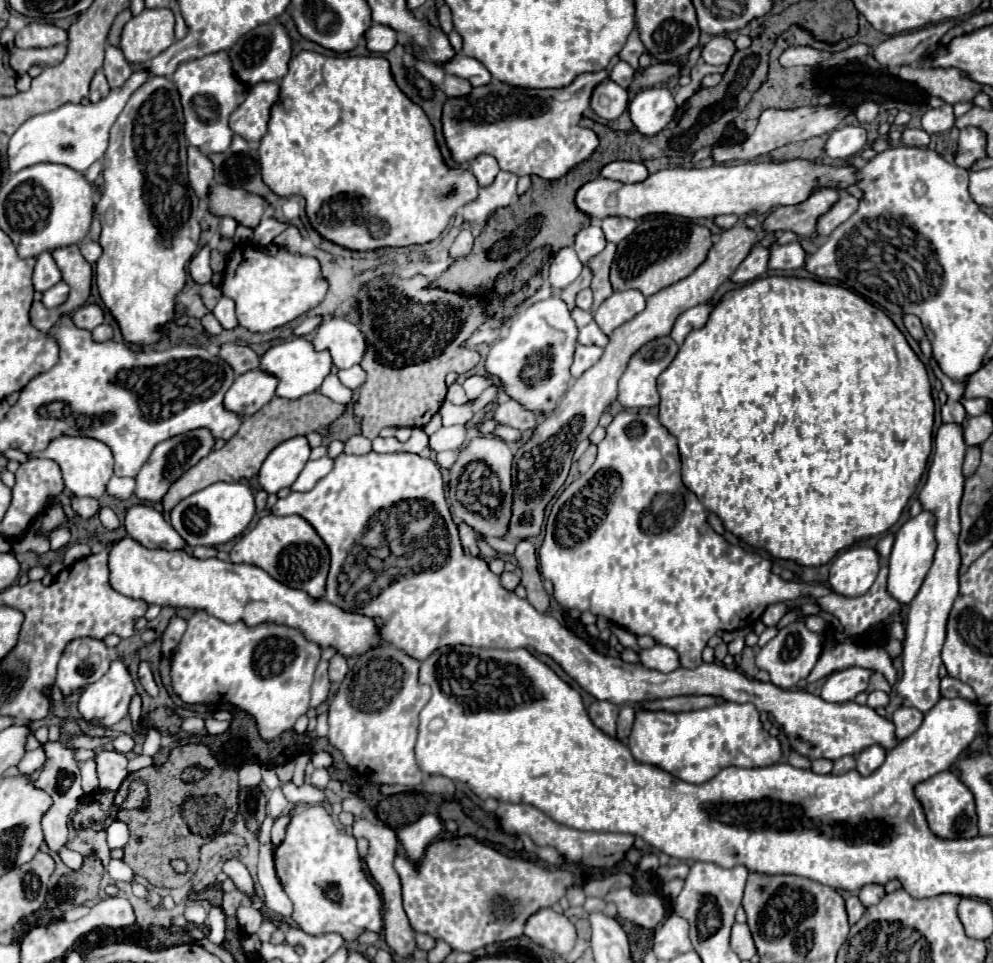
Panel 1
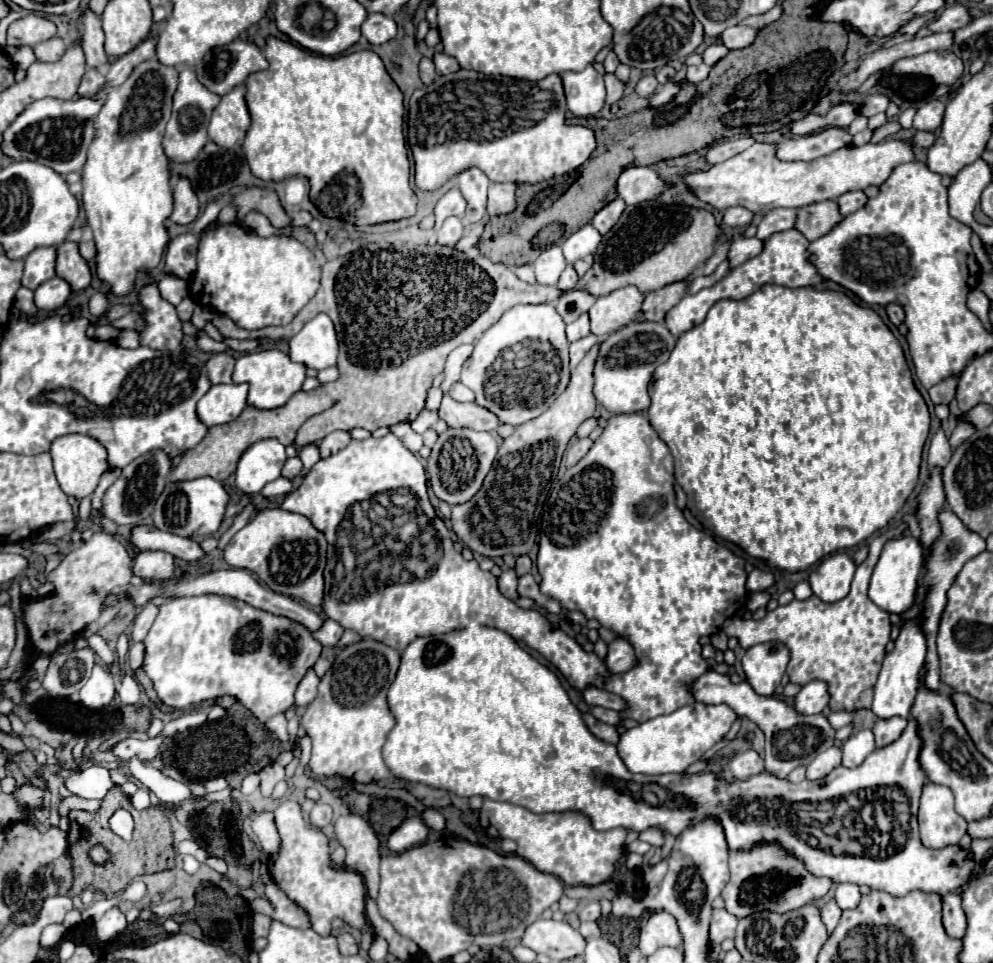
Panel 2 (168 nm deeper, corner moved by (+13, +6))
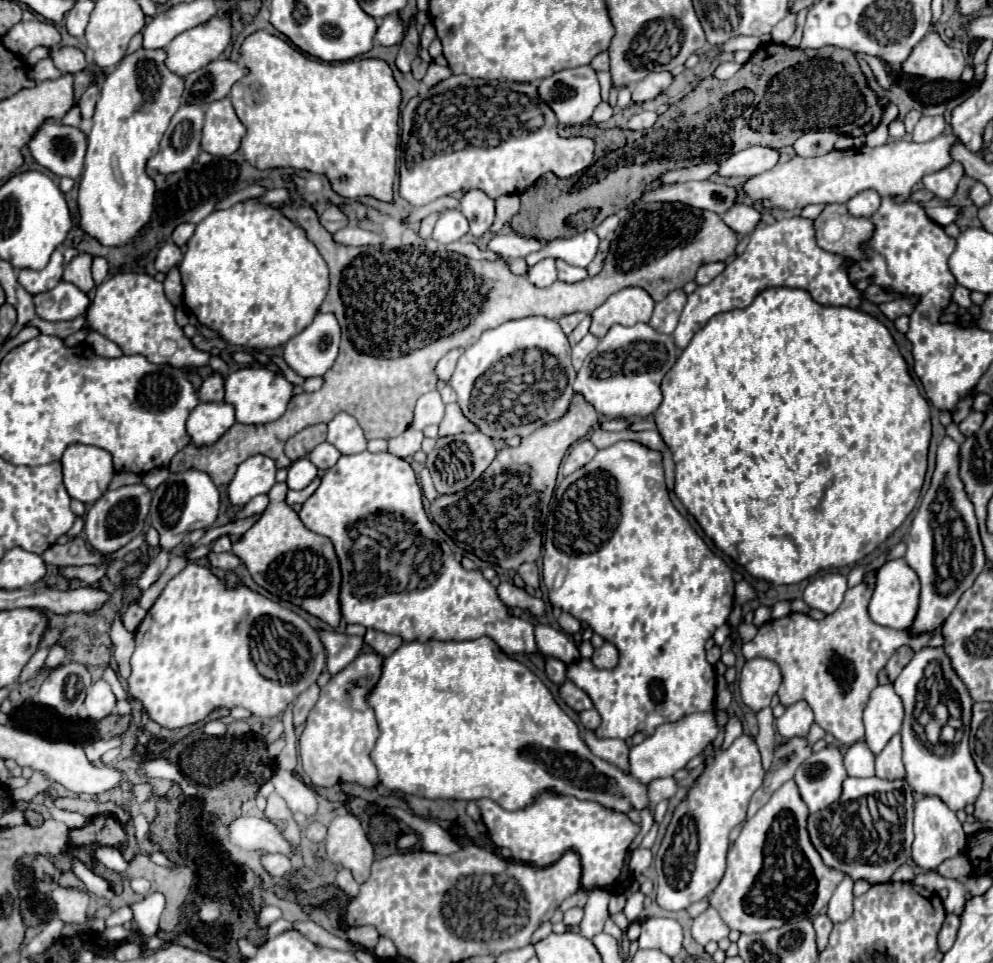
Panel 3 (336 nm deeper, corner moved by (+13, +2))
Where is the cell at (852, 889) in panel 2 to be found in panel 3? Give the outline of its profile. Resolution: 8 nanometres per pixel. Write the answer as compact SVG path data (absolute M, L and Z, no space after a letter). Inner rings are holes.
M846 876L844 882L840 882L840 886L834 890L834 894L830 898L830 904L828 904L828 912L826 912L826 916L832 922L844 922L844 920L850 918L852 902L854 902L852 884L854 884L854 880L850 876Z

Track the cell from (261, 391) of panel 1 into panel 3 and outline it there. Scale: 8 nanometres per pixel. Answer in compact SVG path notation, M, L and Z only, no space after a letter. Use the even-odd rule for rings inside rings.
M200 402L192 412L190 418L186 422L186 432L192 440L192 444L196 446L210 446L212 442L216 442L232 424L234 424L234 414L232 414L232 406L224 406L224 402Z

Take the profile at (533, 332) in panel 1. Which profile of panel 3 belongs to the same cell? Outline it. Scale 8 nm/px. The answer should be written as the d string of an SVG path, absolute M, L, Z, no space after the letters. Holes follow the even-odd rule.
M532 316L506 322L494 330L486 330L480 340L466 348L466 352L460 356L448 386L456 392L462 414L472 424L476 424L482 434L490 438L506 438L512 434L532 434L542 424L562 418L574 396L574 378L576 370L570 362L570 344L566 334L560 330L560 324L544 316Z

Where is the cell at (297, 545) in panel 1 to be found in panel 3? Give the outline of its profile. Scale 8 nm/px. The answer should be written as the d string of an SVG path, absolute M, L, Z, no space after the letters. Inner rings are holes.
M276 482L268 492L268 506L258 522L234 542L234 554L246 564L254 582L270 594L292 602L332 628L340 626L340 584L342 572L332 542L310 532L298 514L286 504L286 482Z

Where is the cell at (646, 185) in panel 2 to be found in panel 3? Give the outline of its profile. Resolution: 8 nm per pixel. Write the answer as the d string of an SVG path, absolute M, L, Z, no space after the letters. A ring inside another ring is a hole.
M712 180L702 182L684 182L676 186L650 186L642 196L644 202L684 202L692 208L712 210L716 214L724 214L730 206L736 204L738 188L716 184Z

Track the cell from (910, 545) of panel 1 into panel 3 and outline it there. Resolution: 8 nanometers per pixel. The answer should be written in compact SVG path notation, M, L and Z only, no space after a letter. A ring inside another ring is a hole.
M904 558L886 562L878 572L876 590L868 606L872 622L894 630L910 630L918 612L918 596L920 596L920 582L916 578L916 572L904 562Z

